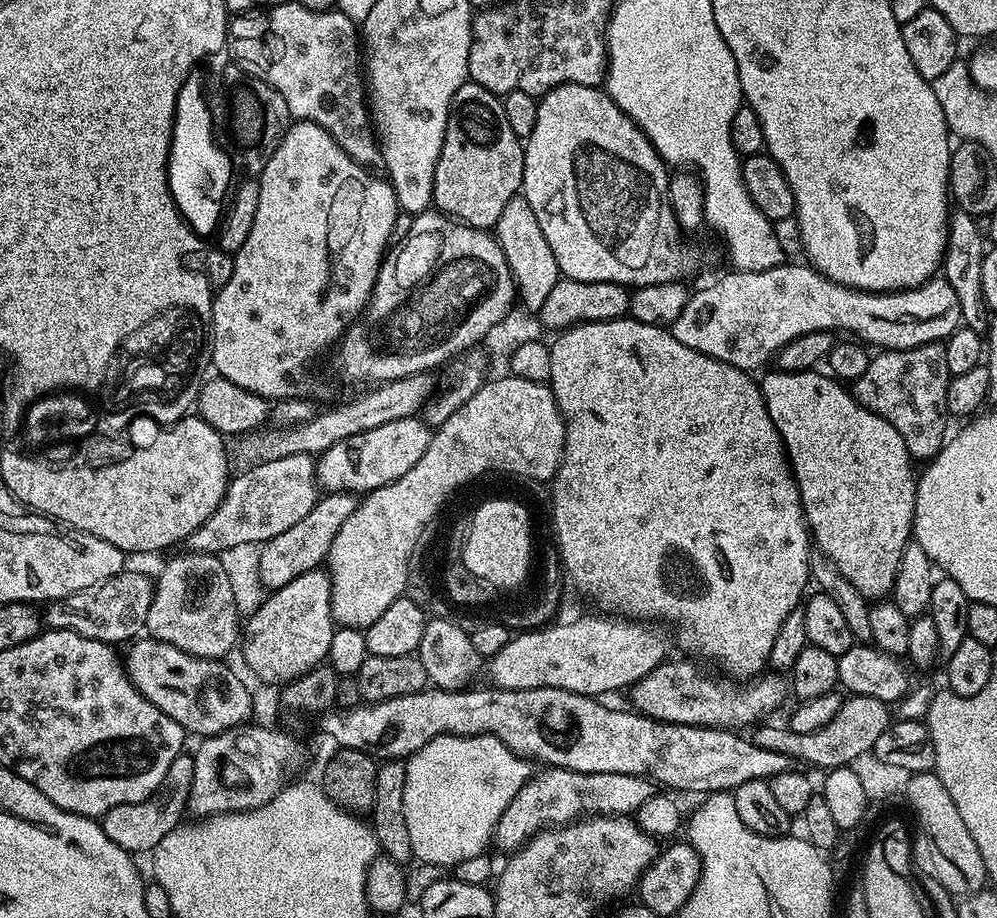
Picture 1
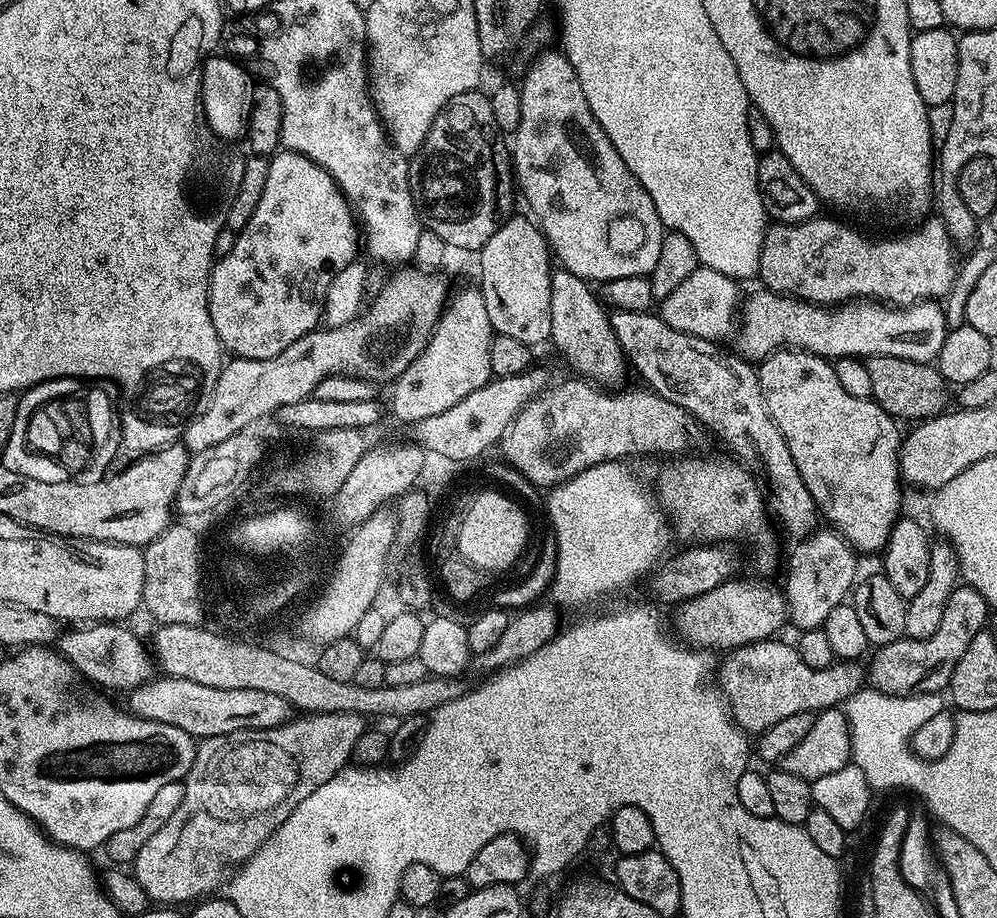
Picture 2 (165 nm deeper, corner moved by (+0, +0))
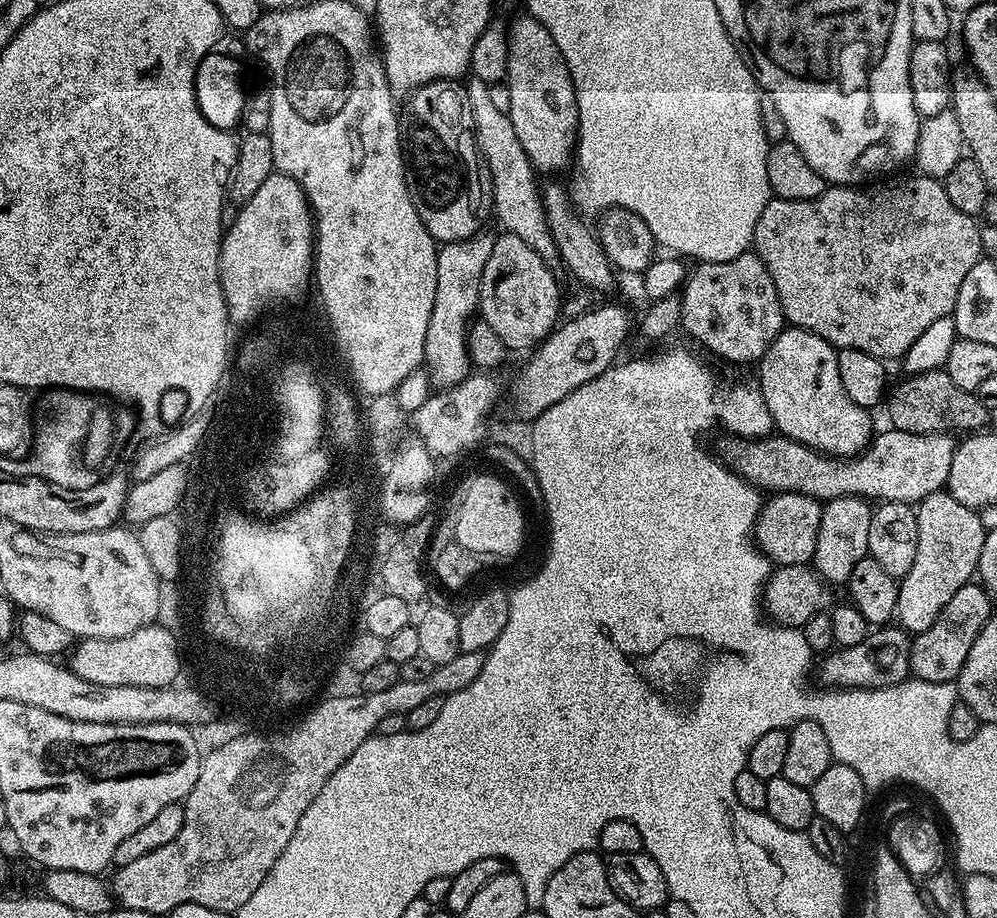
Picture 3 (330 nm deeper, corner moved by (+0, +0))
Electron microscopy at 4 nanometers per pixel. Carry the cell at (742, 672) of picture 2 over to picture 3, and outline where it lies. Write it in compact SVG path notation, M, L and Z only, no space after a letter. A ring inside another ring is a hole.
M880 626L869 631L868 637L858 646L837 647L819 661L820 678L829 689L838 688L889 688L909 679L910 650L912 640L909 633L899 626Z

